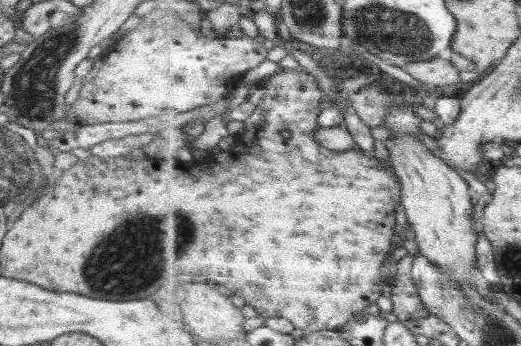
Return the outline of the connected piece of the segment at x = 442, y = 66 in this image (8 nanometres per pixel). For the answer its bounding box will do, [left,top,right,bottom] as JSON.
[401,57,461,88]

